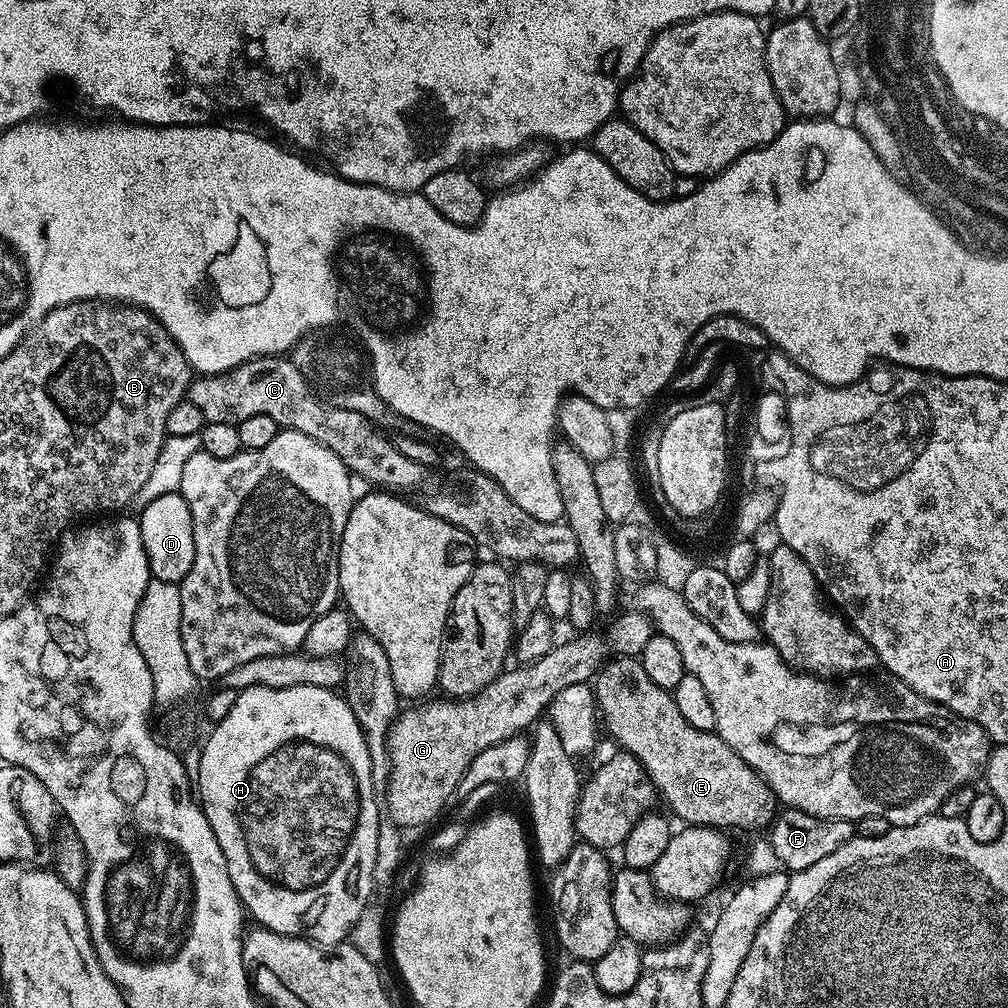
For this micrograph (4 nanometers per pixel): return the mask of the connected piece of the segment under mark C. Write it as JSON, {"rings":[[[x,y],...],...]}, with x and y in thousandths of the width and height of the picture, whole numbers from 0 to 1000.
{"rings":[[[281,352],[255,353],[227,369],[191,376],[185,393],[200,407],[207,421],[224,419],[236,422],[244,415],[252,415],[252,411],[268,411],[279,426],[299,429],[304,435],[312,435],[312,438],[331,446],[350,473],[357,475],[358,472],[363,479],[369,480],[365,482],[370,485],[386,490],[405,490],[401,488],[413,488],[424,478],[426,465],[403,454],[403,450],[393,445],[392,439],[369,429],[366,416],[359,410],[326,404],[312,388],[308,377],[307,381],[297,363],[289,361]]]}

